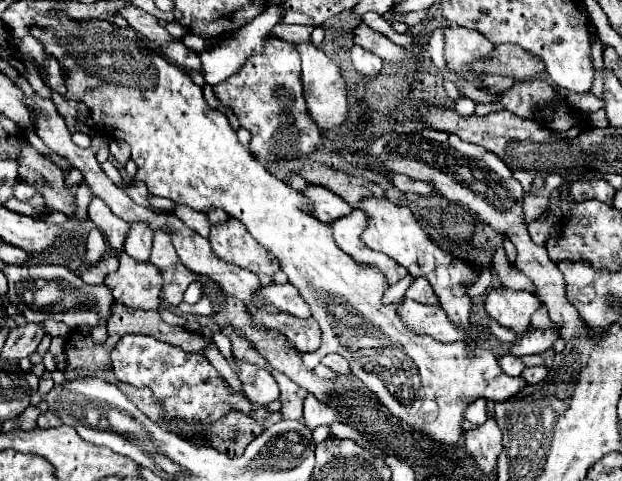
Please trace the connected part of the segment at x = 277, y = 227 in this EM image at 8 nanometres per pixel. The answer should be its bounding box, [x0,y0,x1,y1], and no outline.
[47,21,527,449]

